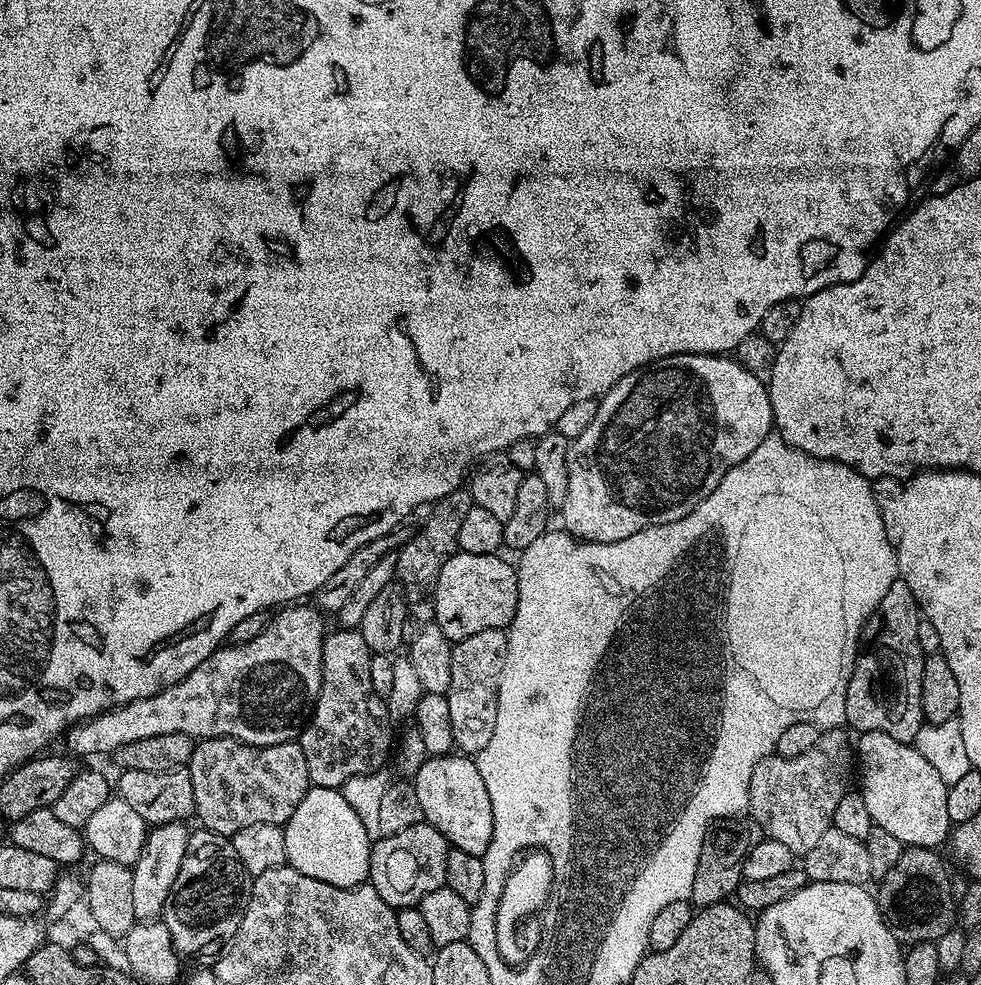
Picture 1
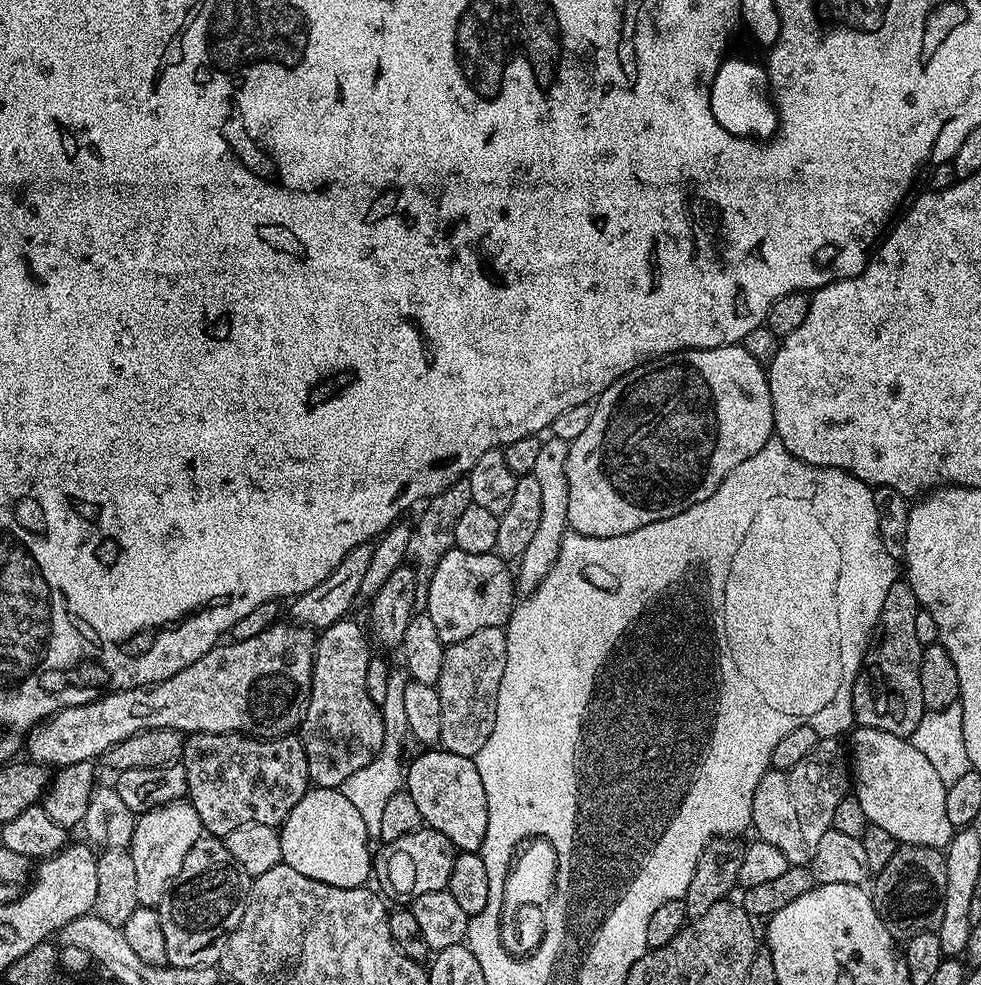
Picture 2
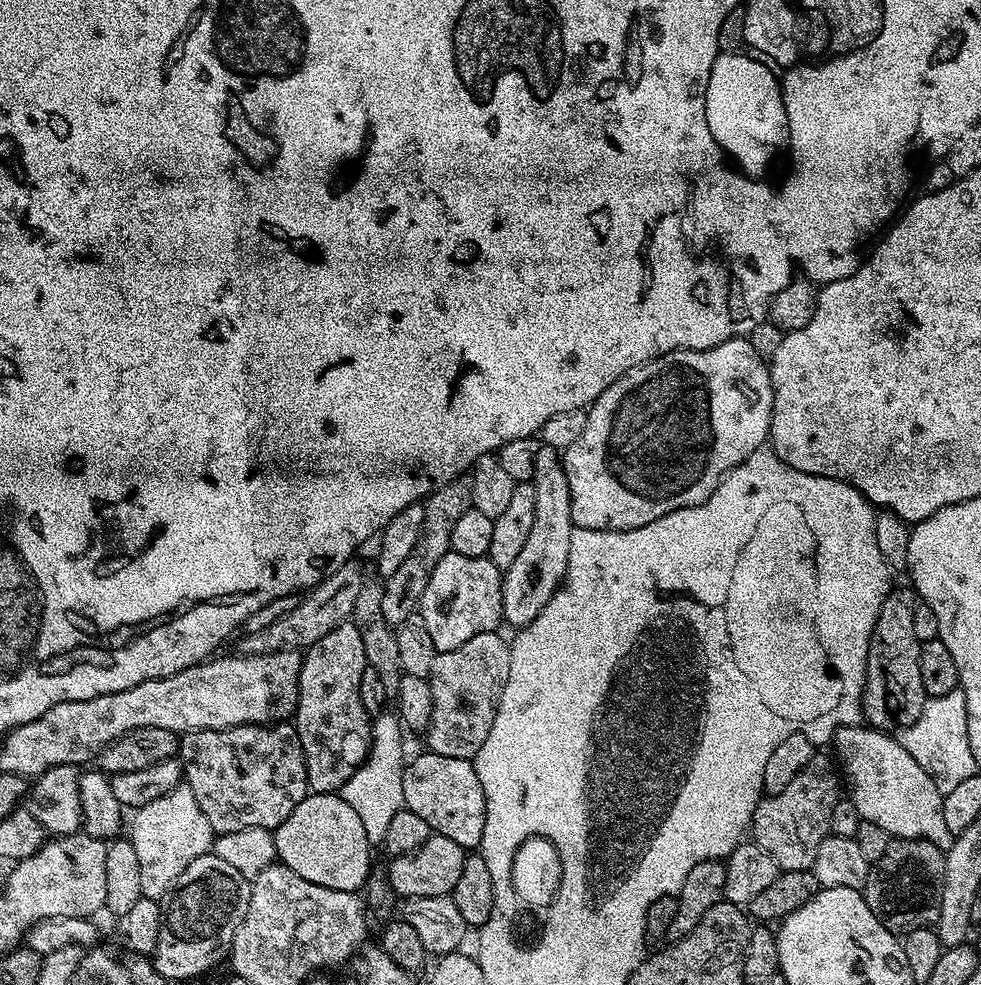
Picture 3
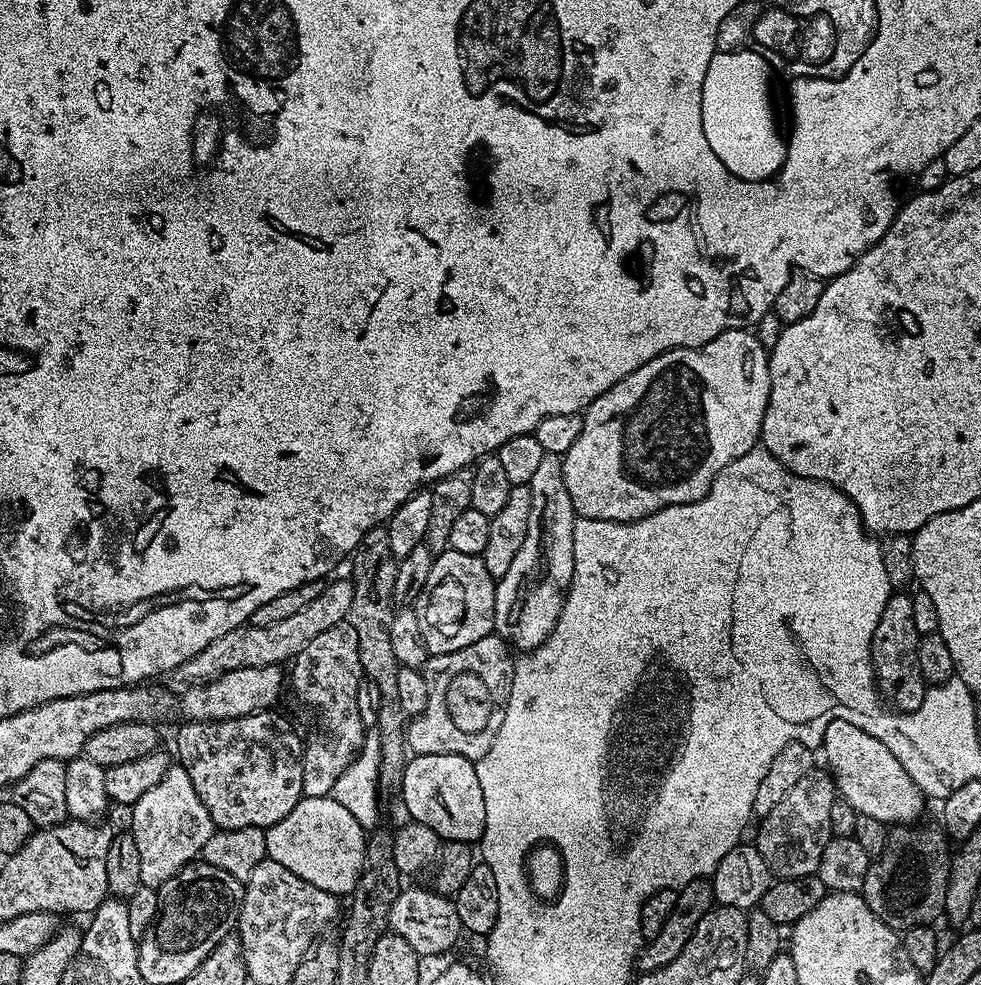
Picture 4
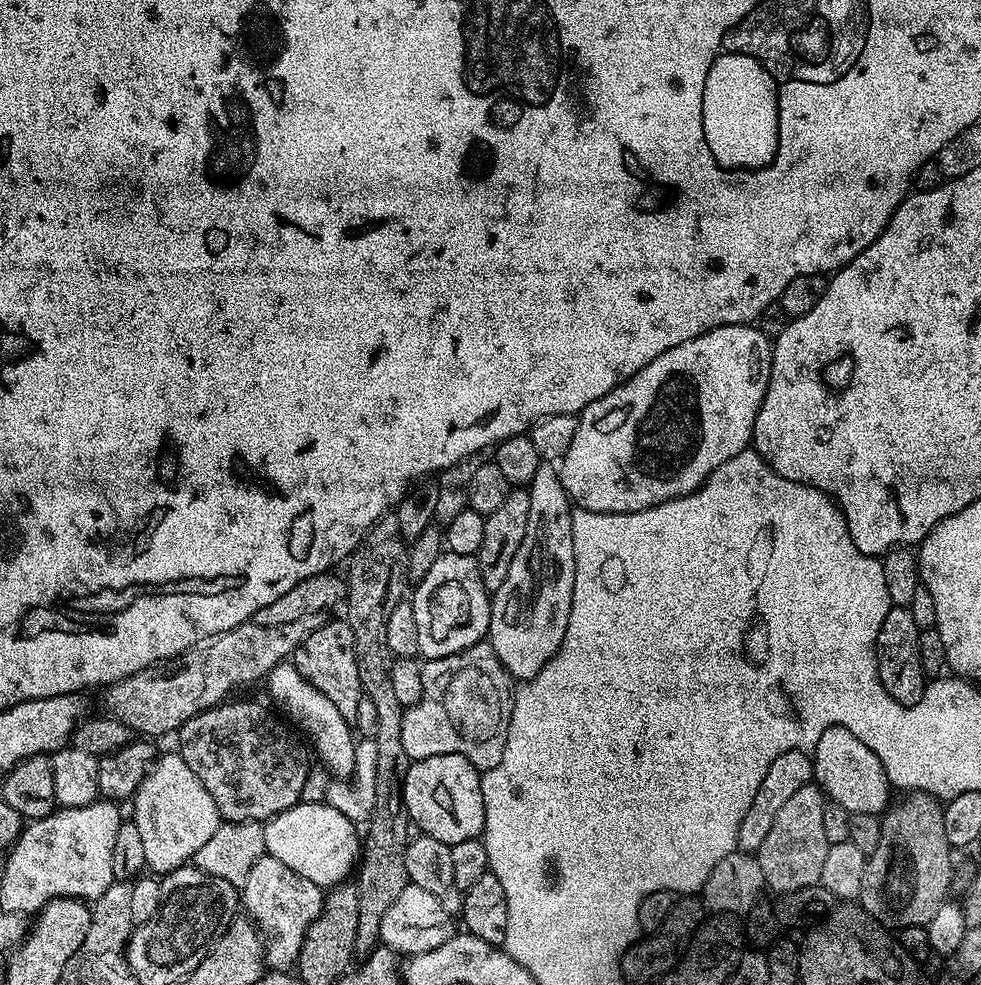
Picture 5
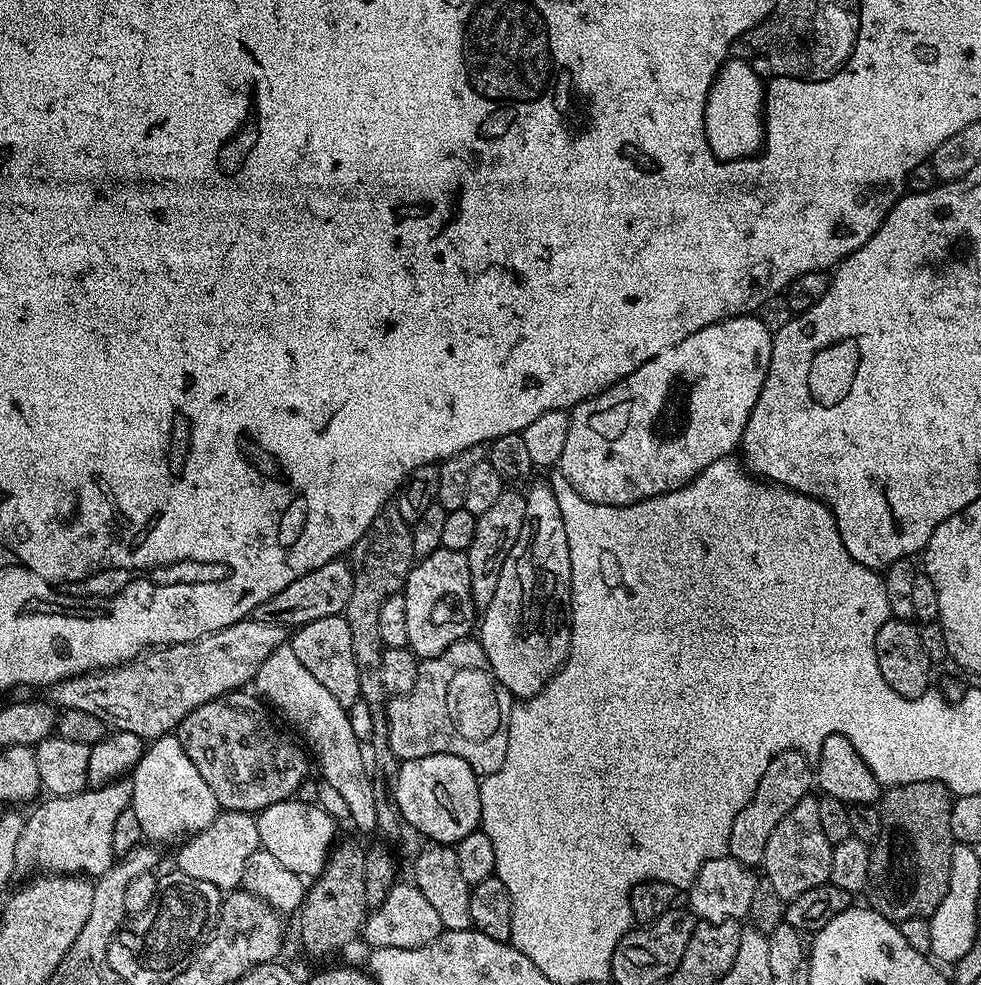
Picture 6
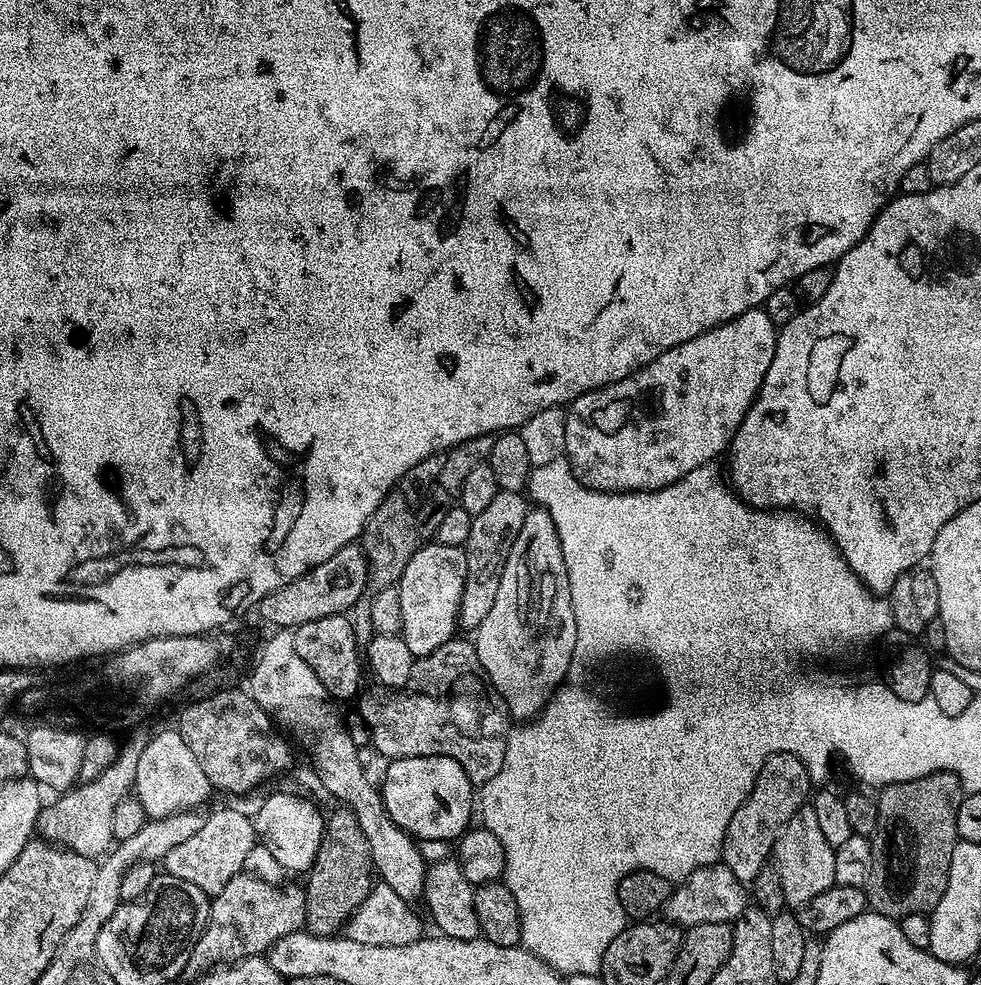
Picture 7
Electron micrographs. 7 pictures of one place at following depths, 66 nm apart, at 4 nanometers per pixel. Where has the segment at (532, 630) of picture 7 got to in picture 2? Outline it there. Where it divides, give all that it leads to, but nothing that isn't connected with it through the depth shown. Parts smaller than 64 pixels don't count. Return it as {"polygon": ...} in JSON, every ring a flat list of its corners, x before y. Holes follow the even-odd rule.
{"polygon":[[554,435,542,439,542,451,538,453,538,459,532,471,531,476,538,478,538,487,542,493,542,522,538,522,538,531,534,534,530,546,526,546,526,550,520,555,518,561,520,569,517,567,514,572,516,587,524,594,531,594,540,585,541,580,546,578,546,574,558,558,564,533,569,531,566,514,566,505,570,503,570,490,566,486,568,446,569,441,560,440]]}

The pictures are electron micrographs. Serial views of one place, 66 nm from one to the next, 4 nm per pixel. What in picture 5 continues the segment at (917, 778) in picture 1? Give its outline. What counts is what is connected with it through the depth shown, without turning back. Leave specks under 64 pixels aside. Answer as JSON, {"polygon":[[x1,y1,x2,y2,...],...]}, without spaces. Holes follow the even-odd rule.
{"polygon":[[837,724,827,727,812,749,812,757,813,779,833,803,845,806,846,810,851,814,872,813,881,815,887,809,892,798,890,797,892,787,887,774,885,774,885,768,878,756,848,727,838,726]]}

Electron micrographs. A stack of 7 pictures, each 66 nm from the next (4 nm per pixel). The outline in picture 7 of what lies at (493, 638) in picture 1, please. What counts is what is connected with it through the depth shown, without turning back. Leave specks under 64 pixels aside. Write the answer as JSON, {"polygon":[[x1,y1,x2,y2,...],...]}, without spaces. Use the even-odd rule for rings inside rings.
{"polygon":[[471,639,447,640,438,650,419,657,410,670,410,678,402,688,387,689,373,687,373,692,365,691,359,697,360,715,368,726,370,744,389,761,415,756,445,756,454,758,466,770,473,785,479,786,490,782,498,770,502,770,502,762,506,758,506,742,510,731,508,708,502,702,498,690,489,682,482,670,482,662,478,662,476,645]]}

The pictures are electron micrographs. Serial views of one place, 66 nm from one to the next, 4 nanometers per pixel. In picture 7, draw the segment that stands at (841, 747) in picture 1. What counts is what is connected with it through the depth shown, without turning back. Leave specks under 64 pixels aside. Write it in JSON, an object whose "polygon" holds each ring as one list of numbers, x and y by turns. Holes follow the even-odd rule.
{"polygon":[[811,806,798,809,794,818,790,818,790,822,786,822,776,836,770,857,771,867,778,870,778,879,782,882,785,905,798,910,806,902,818,898,822,890,830,890,836,883,835,857,836,850,830,846,830,842,826,842]]}

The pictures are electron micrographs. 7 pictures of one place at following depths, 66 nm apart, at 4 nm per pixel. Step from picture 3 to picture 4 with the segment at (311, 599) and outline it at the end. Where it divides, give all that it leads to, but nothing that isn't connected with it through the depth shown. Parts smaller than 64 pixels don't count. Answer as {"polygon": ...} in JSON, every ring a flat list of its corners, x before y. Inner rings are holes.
{"polygon":[[351,579,336,580,333,584,325,583,320,589,318,598,314,602,302,606,291,618,283,622,274,622,274,626,254,626,249,623,243,628,230,630,230,634,222,634,222,638,214,638,206,650,202,650,194,658,187,660,178,669,178,676,188,680,184,682,207,682,217,680,222,674,230,670,242,670,243,668,261,668,271,664,280,666,285,662,296,659,296,655,303,650,306,642,310,642,318,634,330,630,330,626,338,626,338,622,347,620,350,610,350,601,354,598,354,586]]}

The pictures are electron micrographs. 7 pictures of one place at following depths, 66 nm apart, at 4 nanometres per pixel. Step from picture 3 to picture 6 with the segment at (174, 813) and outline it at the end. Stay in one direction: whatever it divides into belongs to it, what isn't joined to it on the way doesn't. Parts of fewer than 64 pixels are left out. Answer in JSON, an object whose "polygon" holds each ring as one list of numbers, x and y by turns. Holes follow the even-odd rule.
{"polygon":[[176,734,159,736,144,749,144,757,130,773,132,781,131,807,138,814,138,826,142,826,145,837,152,840,172,840,179,832,195,834,201,832,221,811,214,798,214,790,206,786,202,774,190,762,190,754,182,750,180,737]]}

